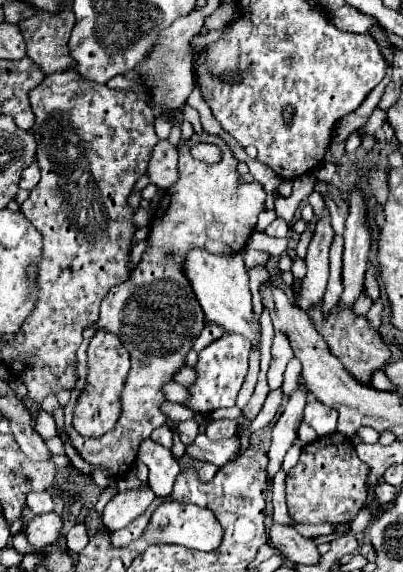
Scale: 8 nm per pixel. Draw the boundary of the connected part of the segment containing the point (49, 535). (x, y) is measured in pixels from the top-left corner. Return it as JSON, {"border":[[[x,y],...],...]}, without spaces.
{"border":[[[54,512],[50,514],[40,514],[40,516],[34,516],[24,534],[30,542],[30,546],[34,546],[34,550],[46,546],[46,544],[52,544],[58,540],[60,536],[60,530],[62,530],[62,518],[56,516]]]}

